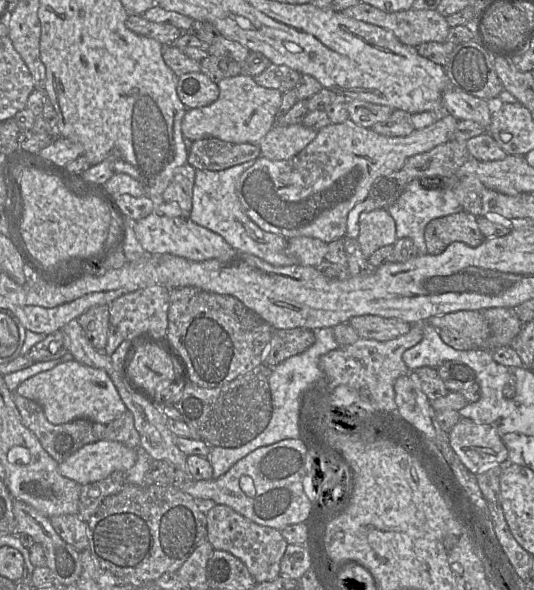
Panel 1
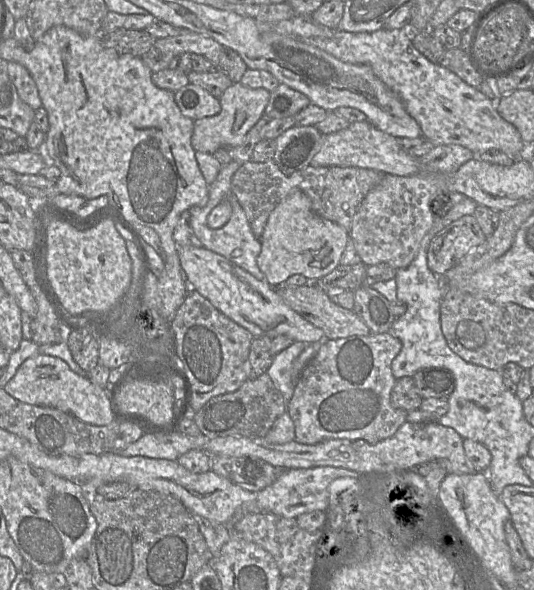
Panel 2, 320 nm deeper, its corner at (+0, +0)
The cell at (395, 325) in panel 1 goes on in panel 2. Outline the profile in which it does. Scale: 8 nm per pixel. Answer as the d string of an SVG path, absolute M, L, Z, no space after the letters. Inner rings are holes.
M320 283L304 286L282 285L274 288L285 304L309 323L323 330L327 339L335 340L353 336L368 336L371 334L368 326L353 310L342 308L331 301Z

